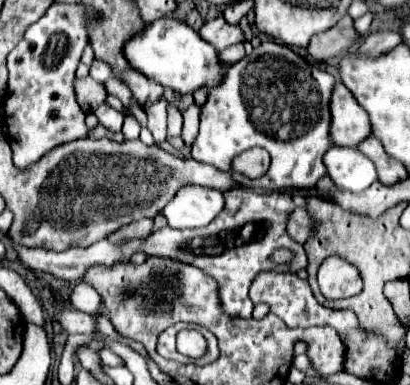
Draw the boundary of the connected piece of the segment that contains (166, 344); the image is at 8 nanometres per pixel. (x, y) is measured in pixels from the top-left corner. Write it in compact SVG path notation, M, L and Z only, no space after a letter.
M191 322L173 324L171 328L167 328L167 330L159 336L157 352L159 352L163 358L167 358L167 360L175 360L175 362L189 362L189 360L191 360L191 358L179 354L177 348L175 348L175 336L177 336L177 332L183 330L183 328L195 328L195 324L191 324Z

